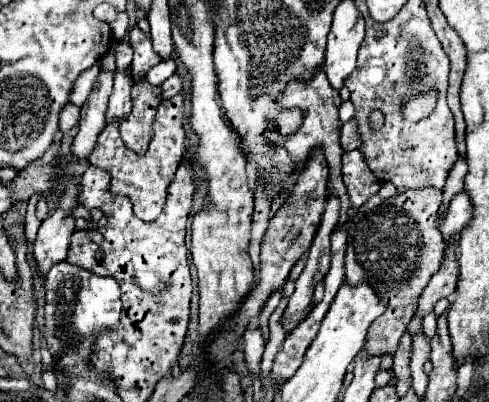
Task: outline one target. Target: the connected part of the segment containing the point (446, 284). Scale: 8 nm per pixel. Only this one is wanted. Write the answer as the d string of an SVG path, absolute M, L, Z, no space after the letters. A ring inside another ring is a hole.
M449 245L449 253L443 255L441 261L441 269L431 277L429 285L425 287L423 295L419 297L419 309L417 315L411 319L407 331L411 335L417 335L421 331L421 317L429 311L433 311L433 305L441 299L441 297L449 297L455 293L457 287L457 273L459 273L459 265L457 265L457 253L455 253L455 245Z

